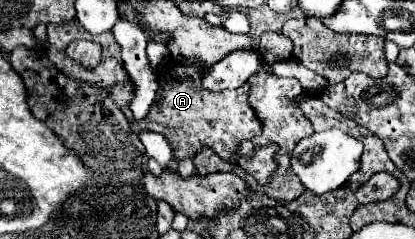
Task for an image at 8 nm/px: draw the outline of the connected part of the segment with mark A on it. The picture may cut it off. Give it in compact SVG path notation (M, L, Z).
M192 63L190 65L190 79L188 75L164 75L158 77L158 101L150 107L148 115L142 121L132 121L130 127L136 135L142 131L156 131L164 133L170 145L174 147L174 161L184 159L190 153L198 153L204 145L212 147L212 151L227 161L236 162L242 169L251 174L256 180L265 185L269 182L271 175L277 169L274 159L279 150L277 144L269 144L256 150L252 158L244 158L237 154L240 141L252 139L256 135L262 135L260 121L250 119L252 109L248 105L248 83L244 83L238 89L232 91L206 91L202 89L202 65Z

